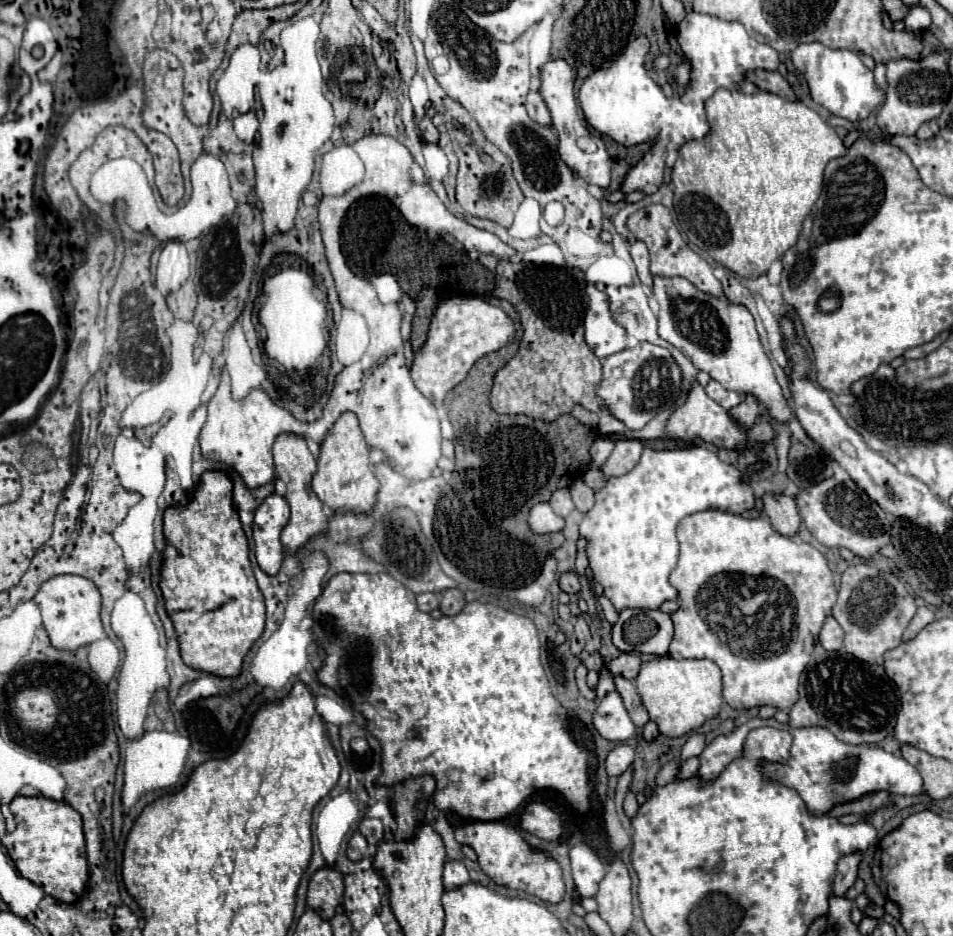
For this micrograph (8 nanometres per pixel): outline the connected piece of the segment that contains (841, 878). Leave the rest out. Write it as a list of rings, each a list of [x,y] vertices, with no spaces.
[[[851,853],[851,855],[845,855],[843,859],[839,859],[837,875],[835,875],[835,883],[833,883],[833,897],[845,897],[847,889],[853,887],[855,879],[857,879],[859,859],[861,859],[861,853]]]

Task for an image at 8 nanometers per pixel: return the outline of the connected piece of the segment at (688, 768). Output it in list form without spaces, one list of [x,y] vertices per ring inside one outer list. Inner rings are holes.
[[[685,759],[679,763],[679,773],[677,773],[677,779],[689,779],[699,767],[699,761],[697,759]]]

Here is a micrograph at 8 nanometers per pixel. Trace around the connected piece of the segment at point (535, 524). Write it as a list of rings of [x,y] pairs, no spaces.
[[[537,503],[531,509],[529,525],[531,525],[531,529],[535,533],[555,533],[555,531],[563,529],[565,521],[553,513],[553,509],[551,509],[549,503]]]

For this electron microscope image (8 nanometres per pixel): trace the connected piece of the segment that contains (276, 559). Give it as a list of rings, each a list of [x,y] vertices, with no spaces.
[[[271,493],[265,501],[255,509],[253,521],[253,539],[255,539],[255,555],[259,567],[267,575],[275,575],[283,561],[283,545],[279,541],[281,529],[287,525],[289,505],[287,501]]]

